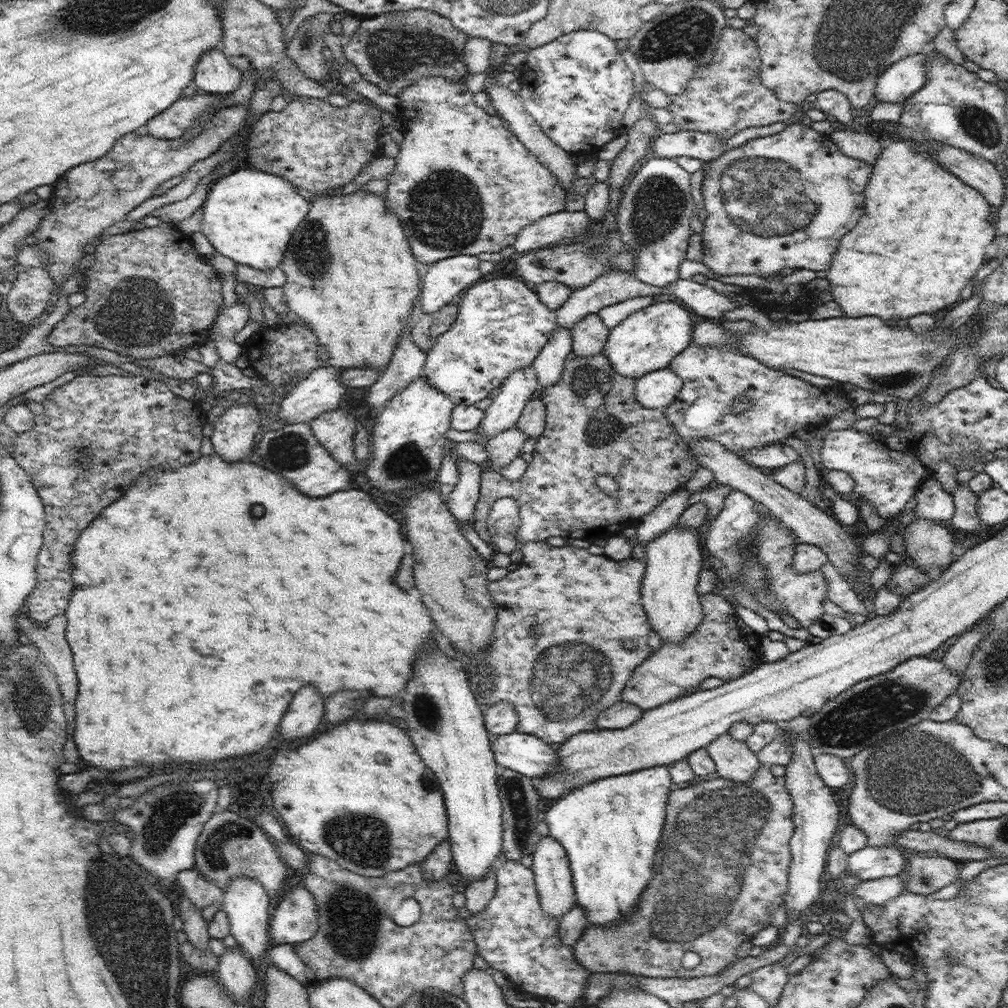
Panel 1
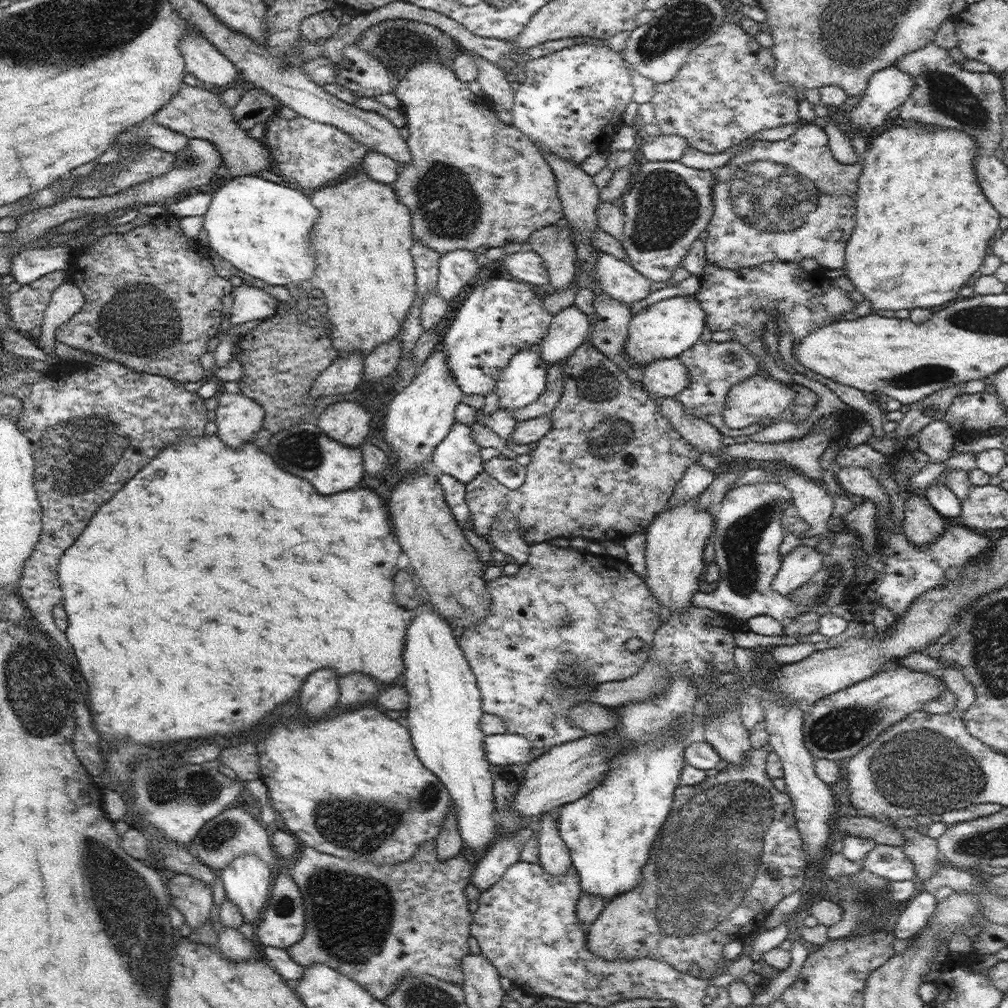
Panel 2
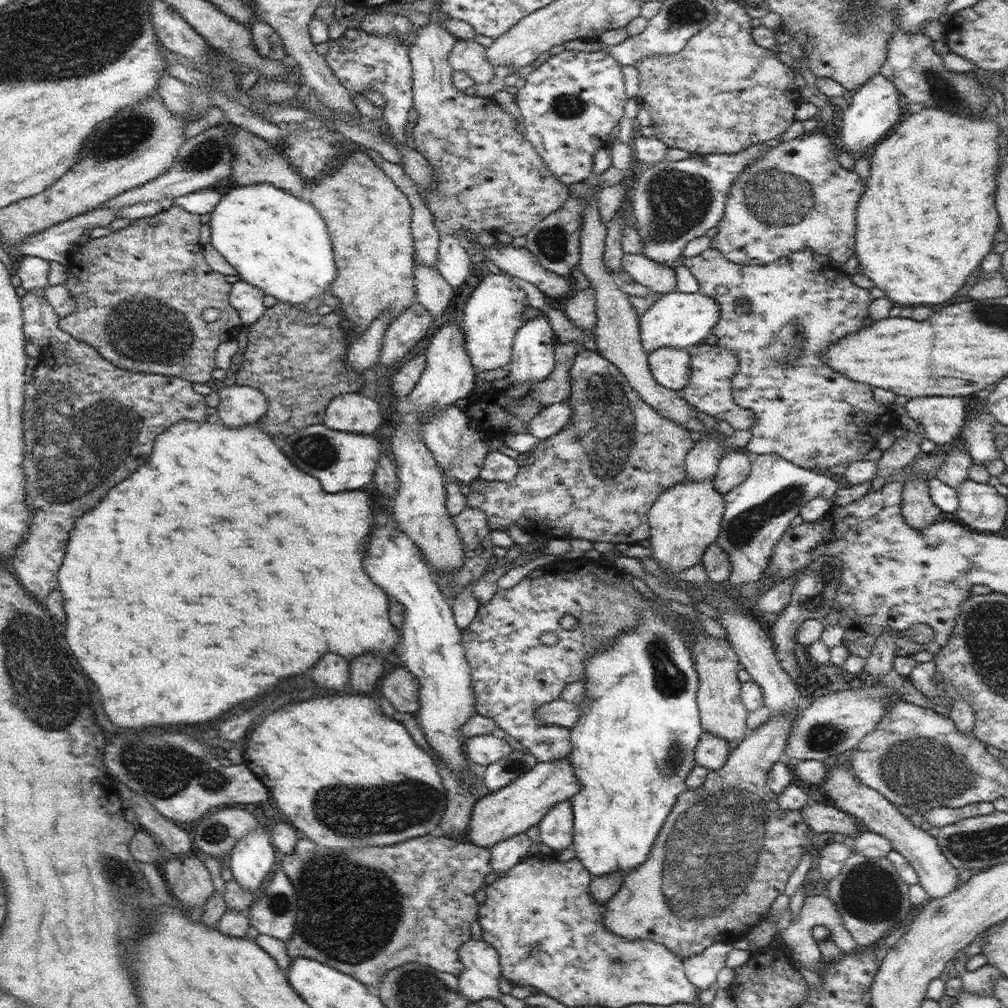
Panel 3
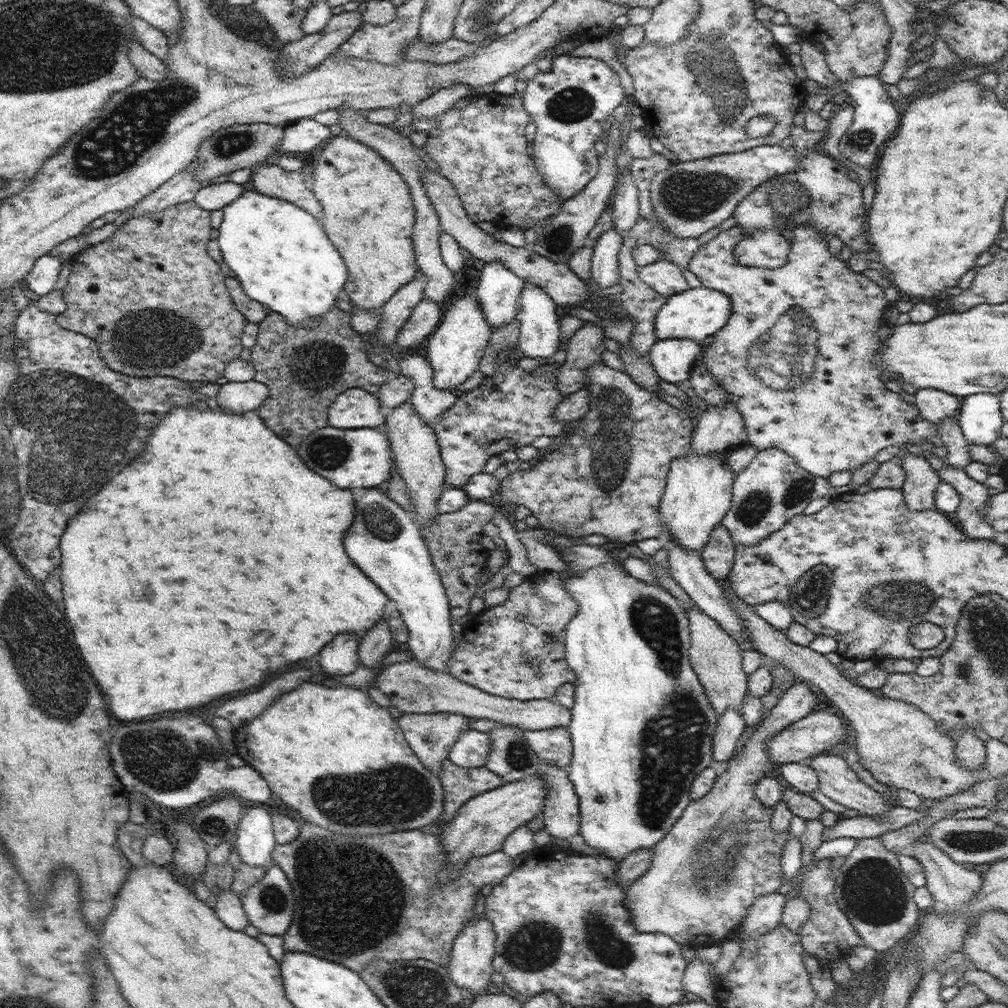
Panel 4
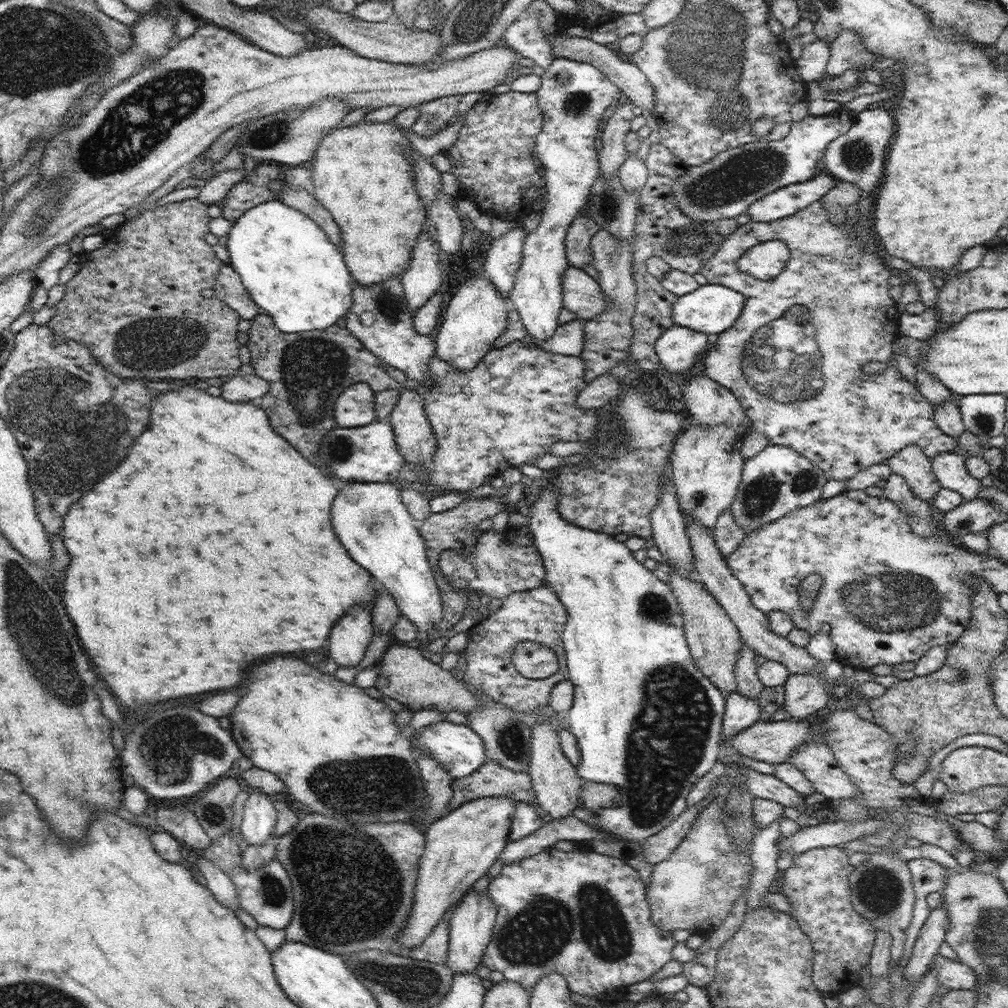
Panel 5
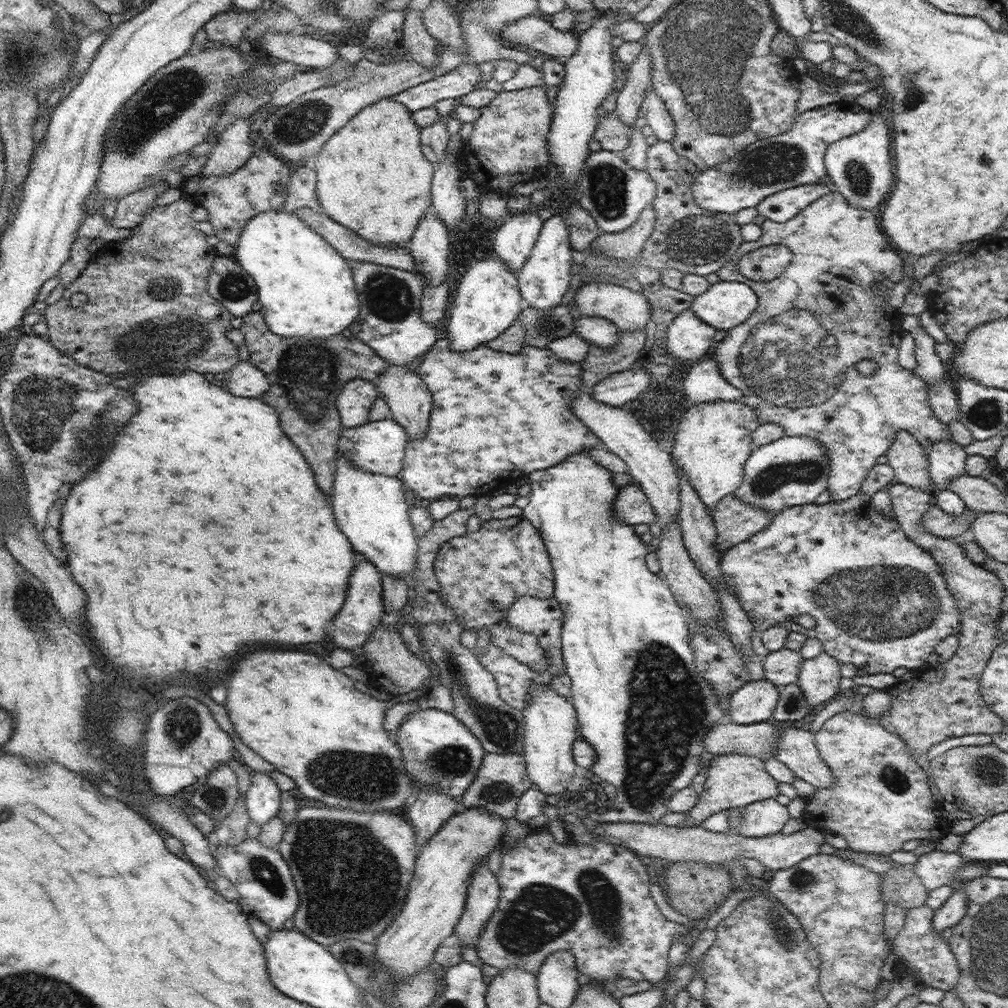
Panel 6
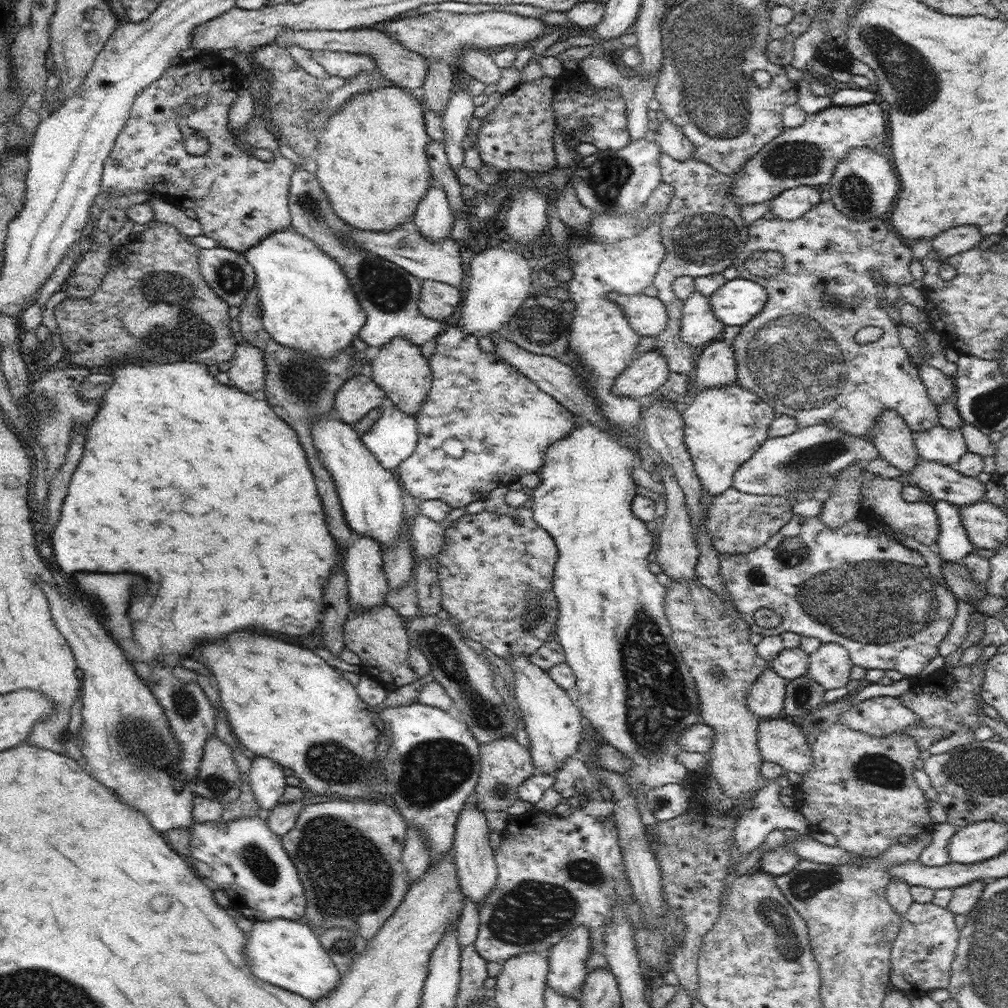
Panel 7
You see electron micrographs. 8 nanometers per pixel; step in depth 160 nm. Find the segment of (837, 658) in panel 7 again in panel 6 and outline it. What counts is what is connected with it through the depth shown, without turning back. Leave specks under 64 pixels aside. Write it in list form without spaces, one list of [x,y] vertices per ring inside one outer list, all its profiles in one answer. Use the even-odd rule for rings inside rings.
[[[822,651],[817,657],[803,659],[798,682],[814,711],[841,695],[838,687],[841,677],[841,662],[830,656],[826,651]]]

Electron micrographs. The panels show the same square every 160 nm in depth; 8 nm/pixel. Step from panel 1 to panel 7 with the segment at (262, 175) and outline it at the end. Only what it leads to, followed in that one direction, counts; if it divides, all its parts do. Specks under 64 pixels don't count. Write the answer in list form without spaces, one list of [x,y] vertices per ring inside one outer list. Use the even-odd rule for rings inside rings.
[[[292,226],[272,232],[262,241],[258,241],[258,245],[244,252],[244,258],[255,272],[264,328],[276,342],[312,356],[328,359],[329,356],[336,356],[342,352],[352,344],[356,336],[359,336],[366,324],[367,315],[360,306],[342,267],[310,239],[298,234]]]

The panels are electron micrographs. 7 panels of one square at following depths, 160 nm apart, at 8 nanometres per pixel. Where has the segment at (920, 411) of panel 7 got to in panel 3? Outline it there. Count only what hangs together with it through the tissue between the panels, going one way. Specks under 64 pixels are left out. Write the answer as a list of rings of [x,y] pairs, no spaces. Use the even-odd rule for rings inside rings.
[[[711,247],[698,254],[698,256],[681,259],[679,264],[686,266],[690,270],[690,273],[697,279],[700,292],[710,296],[710,299],[714,300],[718,304],[718,308],[720,308],[720,319],[712,330],[712,333],[718,337],[717,347],[729,350],[738,357],[738,370],[736,370],[736,376],[732,378],[731,384],[733,399],[739,407],[754,414],[753,425],[750,430],[751,439],[744,448],[758,455],[774,453],[808,470],[812,470],[813,467],[818,467],[818,470],[823,470],[827,473],[831,466],[864,459],[867,452],[876,446],[878,439],[881,437],[882,432],[878,430],[874,431],[874,428],[878,428],[882,424],[882,418],[884,416],[890,416],[890,418],[886,418],[886,424],[891,424],[892,428],[891,430],[884,430],[884,434],[888,434],[888,431],[892,431],[896,426],[899,426],[895,418],[896,414],[893,406],[880,403],[874,399],[874,388],[868,384],[862,385],[854,380],[850,380],[850,378],[844,378],[842,374],[834,372],[830,368],[831,366],[827,365],[827,362],[823,359],[823,352],[831,344],[835,344],[843,336],[863,328],[862,322],[868,317],[868,310],[870,304],[873,302],[870,292],[858,288],[846,273],[834,270],[834,268],[828,268],[828,266],[816,262],[816,258],[814,258],[814,254],[810,250],[794,252],[786,259],[774,260],[774,262],[768,265],[760,266],[733,264],[730,260],[722,256],[722,252],[718,252]]]

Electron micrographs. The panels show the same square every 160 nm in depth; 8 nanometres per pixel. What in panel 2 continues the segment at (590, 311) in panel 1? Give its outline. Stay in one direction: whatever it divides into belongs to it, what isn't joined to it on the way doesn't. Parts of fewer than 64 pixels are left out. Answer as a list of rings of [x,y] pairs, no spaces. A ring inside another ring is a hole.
[[[602,253],[596,262],[596,281],[594,281],[593,299],[606,293],[608,298],[618,300],[630,306],[648,296],[652,283],[629,264],[610,254]]]

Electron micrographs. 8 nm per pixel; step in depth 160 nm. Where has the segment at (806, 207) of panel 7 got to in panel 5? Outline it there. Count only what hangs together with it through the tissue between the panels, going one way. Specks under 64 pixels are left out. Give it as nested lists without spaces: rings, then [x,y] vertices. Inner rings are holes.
[[[826,170],[819,171],[806,182],[790,184],[763,196],[753,202],[746,213],[752,221],[758,222],[775,221],[793,215],[814,201],[820,201],[837,182],[838,178]]]

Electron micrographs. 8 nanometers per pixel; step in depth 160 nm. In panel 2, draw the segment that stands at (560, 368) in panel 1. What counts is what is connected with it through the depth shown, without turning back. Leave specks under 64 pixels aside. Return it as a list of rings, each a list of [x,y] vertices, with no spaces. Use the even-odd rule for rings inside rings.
[[[575,305],[568,306],[552,317],[549,331],[539,344],[541,357],[552,366],[574,354],[574,351],[589,338],[589,316]]]

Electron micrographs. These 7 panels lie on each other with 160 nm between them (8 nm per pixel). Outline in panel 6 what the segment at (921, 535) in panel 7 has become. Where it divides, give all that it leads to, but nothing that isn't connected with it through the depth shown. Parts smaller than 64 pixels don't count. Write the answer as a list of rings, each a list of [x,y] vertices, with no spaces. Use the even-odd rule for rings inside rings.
[[[931,504],[922,516],[922,527],[934,536],[940,538],[960,539],[964,534],[969,533],[972,522],[976,520],[980,512],[970,511],[967,508],[964,515],[952,517],[944,512],[938,505]]]

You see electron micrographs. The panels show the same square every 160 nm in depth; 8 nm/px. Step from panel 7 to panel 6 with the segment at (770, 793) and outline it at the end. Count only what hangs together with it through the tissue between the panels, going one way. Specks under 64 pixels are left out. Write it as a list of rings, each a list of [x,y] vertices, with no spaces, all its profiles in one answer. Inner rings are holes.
[[[772,798],[760,800],[744,807],[739,834],[762,837],[780,833],[790,818],[787,806],[782,806]]]

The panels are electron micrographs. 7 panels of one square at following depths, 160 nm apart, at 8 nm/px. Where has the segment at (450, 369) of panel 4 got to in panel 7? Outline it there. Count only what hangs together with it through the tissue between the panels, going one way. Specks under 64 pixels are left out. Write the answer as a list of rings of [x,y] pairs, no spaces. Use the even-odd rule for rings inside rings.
[[[489,248],[476,254],[470,262],[470,285],[466,296],[464,296],[460,309],[457,314],[459,316],[459,323],[462,330],[471,335],[492,334],[500,332],[510,319],[518,312],[522,304],[533,293],[534,274],[533,268],[528,266],[530,263],[522,254],[518,251],[508,252],[508,250],[502,250],[502,248]]]

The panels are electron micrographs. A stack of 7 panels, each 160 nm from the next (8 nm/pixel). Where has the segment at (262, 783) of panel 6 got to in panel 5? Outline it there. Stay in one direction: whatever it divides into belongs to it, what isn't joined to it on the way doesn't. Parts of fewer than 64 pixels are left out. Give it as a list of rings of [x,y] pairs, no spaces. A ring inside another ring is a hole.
[[[254,789],[243,807],[239,835],[250,845],[264,844],[274,832],[277,823],[277,812],[274,803],[262,790]]]

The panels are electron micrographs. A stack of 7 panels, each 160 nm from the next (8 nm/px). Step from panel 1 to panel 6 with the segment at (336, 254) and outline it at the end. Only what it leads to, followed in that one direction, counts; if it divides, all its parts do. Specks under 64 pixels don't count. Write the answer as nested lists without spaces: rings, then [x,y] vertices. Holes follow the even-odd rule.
[[[392,97],[381,98],[378,102],[366,106],[359,110],[342,128],[339,128],[323,145],[320,152],[312,159],[312,166],[317,174],[316,194],[321,206],[326,210],[326,214],[340,222],[346,228],[352,228],[352,231],[358,232],[360,238],[382,248],[400,248],[406,246],[412,240],[418,223],[426,212],[431,208],[431,182],[433,179],[434,165],[423,155],[421,151],[421,127],[419,127],[412,118],[411,111],[401,102]]]

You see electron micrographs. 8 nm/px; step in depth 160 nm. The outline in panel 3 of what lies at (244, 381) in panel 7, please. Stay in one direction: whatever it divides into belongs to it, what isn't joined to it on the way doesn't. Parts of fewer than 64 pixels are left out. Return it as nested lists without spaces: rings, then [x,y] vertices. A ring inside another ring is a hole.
[[[234,383],[218,391],[220,403],[217,414],[220,422],[228,428],[238,428],[249,424],[256,424],[257,420],[266,412],[267,398],[261,390]]]

